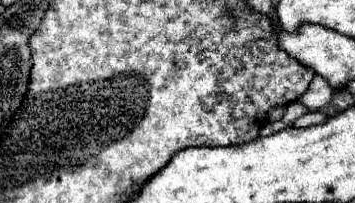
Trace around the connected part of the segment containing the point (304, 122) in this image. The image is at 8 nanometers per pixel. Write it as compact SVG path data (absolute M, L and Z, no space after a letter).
M309 111L294 121L294 127L312 127L312 125L320 125L328 119L326 113L319 111Z

